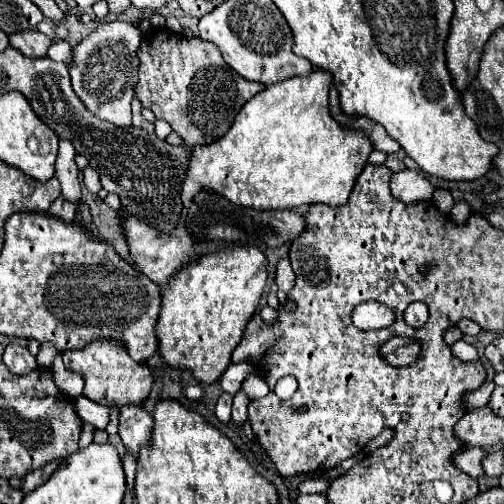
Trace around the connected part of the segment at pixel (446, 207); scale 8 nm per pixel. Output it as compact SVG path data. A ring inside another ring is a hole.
M436 189L434 191L434 195L432 195L432 201L434 201L434 205L442 211L442 213L450 213L450 209L452 209L452 205L454 205L454 197L450 195L450 191L448 189Z

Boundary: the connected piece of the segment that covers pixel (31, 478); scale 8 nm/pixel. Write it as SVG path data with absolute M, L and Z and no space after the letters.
M36 469L36 471L28 473L28 475L22 479L22 485L20 485L22 495L32 493L36 487L40 487L44 481L48 481L48 477L50 477L50 469Z

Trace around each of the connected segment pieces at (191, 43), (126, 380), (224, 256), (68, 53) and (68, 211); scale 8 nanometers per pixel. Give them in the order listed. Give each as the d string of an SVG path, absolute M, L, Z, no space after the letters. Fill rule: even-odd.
M152 29L144 35L138 49L140 77L134 87L142 107L148 107L156 119L164 119L184 139L188 147L208 145L232 127L236 113L242 105L264 89L260 83L252 83L228 69L216 45L196 39L186 39L170 29ZM208 123L214 125L208 129Z
M92 341L92 345L86 345L84 349L64 351L62 359L68 369L84 375L84 379L86 379L84 395L102 405L124 407L130 403L132 405L142 403L142 401L146 401L146 397L150 395L152 385L154 385L152 369L146 363L136 365L136 361L132 361L132 357L128 357L128 353L124 353L124 345L120 345L120 341Z
M228 245L222 251L206 253L198 261L190 263L176 277L170 279L168 287L162 287L162 311L156 327L160 341L160 353L172 367L190 369L202 383L214 383L230 365L232 351L242 339L244 327L260 307L260 299L268 279L268 259L256 245Z
M56 41L48 49L48 57L54 61L62 61L66 65L72 65L72 47L66 41Z
M60 195L60 197L50 205L48 213L54 215L54 217L60 217L60 219L64 219L64 221L72 221L74 215L76 215L76 207L78 207L76 203L64 201L64 197Z

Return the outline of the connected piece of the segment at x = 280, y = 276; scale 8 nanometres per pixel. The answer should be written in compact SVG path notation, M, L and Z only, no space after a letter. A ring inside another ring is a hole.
M280 259L278 267L276 267L276 285L284 293L288 293L294 287L294 271L292 271L288 259Z

